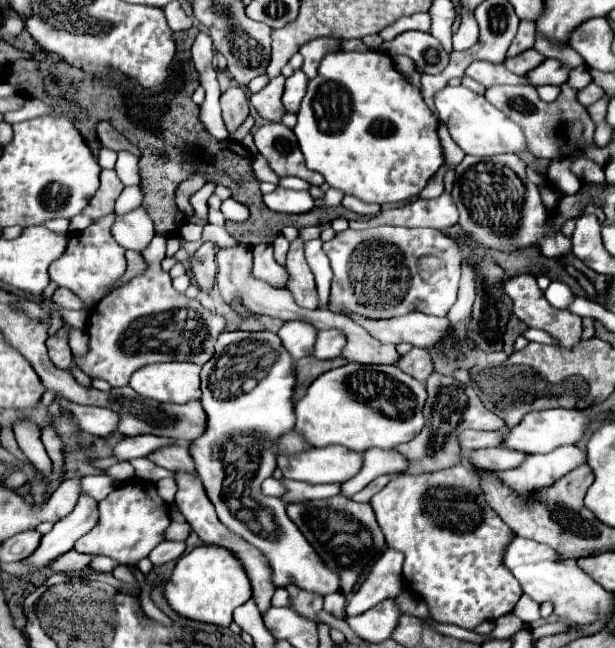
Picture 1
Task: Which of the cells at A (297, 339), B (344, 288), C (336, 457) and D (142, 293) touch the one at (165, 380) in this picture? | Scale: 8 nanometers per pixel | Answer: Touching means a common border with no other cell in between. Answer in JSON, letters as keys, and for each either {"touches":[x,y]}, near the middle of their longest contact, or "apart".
{"A":"apart","B":"apart","C":"apart","D":{"touches":[161,362]}}

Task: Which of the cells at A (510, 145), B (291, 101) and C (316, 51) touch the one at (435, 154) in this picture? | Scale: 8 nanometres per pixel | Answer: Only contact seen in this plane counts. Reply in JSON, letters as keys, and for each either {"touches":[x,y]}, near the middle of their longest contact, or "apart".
{"A":{"touches":[436,115]},"B":{"touches":[304,96]},"C":{"touches":[322,60]}}

